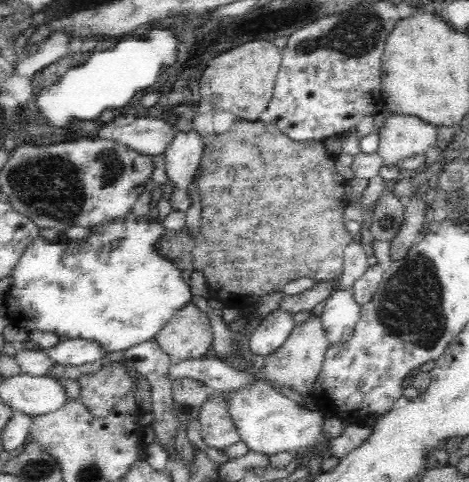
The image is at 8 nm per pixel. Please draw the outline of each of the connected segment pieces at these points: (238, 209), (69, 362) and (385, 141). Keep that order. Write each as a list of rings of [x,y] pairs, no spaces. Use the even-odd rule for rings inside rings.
[[[265,118],[250,122],[234,122],[231,129],[225,133],[215,135],[214,140],[210,144],[206,144],[203,154],[201,155],[200,164],[196,168],[193,176],[193,184],[200,191],[202,199],[202,220],[200,220],[200,228],[196,234],[192,234],[186,226],[179,230],[166,230],[158,241],[153,244],[155,254],[158,254],[164,261],[172,262],[181,272],[189,270],[200,272],[206,280],[211,296],[218,297],[221,301],[246,300],[246,296],[253,301],[254,296],[265,295],[267,293],[282,291],[284,285],[290,280],[298,280],[298,278],[310,277],[316,282],[333,282],[340,278],[343,272],[343,261],[345,248],[354,243],[354,238],[350,231],[346,230],[346,220],[344,219],[344,210],[350,204],[348,203],[344,185],[346,179],[335,169],[336,157],[324,146],[323,140],[310,139],[309,141],[298,142],[284,134],[274,123],[267,121]]]
[[[64,340],[50,348],[44,349],[44,353],[54,365],[80,366],[86,362],[94,362],[101,358],[102,351],[94,342]]]
[[[391,113],[382,126],[376,130],[378,134],[377,153],[383,158],[383,164],[391,166],[399,160],[425,153],[436,142],[436,128],[429,122],[410,114]]]

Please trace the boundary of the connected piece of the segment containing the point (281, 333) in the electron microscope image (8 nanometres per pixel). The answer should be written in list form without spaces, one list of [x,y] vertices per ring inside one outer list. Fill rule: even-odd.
[[[271,311],[260,319],[257,328],[249,334],[249,349],[258,356],[266,356],[282,346],[294,328],[293,315]]]

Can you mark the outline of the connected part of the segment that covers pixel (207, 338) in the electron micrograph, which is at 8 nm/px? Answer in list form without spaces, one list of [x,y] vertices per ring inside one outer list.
[[[190,303],[166,323],[154,340],[174,362],[206,357],[214,345],[211,318]]]

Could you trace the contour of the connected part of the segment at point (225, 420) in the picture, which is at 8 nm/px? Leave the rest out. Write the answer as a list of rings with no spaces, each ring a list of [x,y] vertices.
[[[218,395],[204,403],[199,422],[201,435],[207,446],[223,451],[226,446],[240,441],[240,437],[226,409],[223,408],[222,401],[218,400]]]

